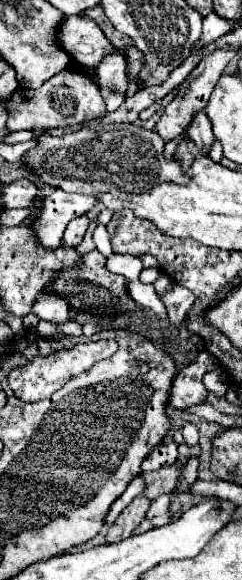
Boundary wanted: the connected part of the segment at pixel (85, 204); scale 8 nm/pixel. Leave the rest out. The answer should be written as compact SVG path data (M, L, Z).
M54 190L44 200L42 216L36 220L36 234L46 250L54 250L62 244L62 234L74 216L86 214L96 204L96 198L86 194L68 194Z

